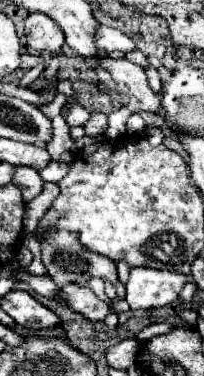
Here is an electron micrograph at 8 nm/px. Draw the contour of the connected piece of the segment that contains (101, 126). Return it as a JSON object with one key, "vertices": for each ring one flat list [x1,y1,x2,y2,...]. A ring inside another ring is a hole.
{"vertices":[[92,112,90,120,88,120,82,128,84,128,86,136,90,136,90,138,102,136,104,130,106,130,106,114,102,114,102,112]]}

